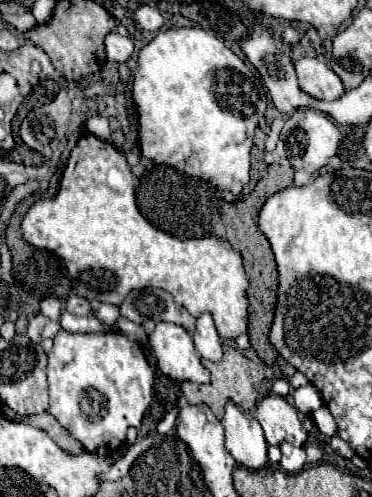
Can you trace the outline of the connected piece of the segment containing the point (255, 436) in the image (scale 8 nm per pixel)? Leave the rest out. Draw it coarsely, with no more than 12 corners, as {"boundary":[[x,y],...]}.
{"boundary":[[234,403],[222,419],[238,465],[260,469],[268,443],[260,423]]}

